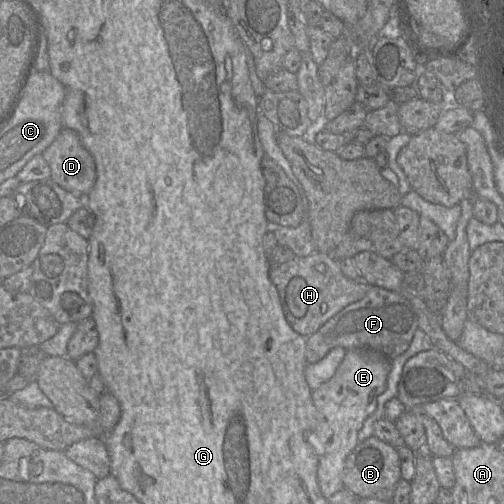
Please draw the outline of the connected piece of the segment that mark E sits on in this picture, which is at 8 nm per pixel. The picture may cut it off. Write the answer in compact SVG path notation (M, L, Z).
M371 349L347 350L334 376L312 391L318 422L307 436L318 455L317 480L323 496L328 500L345 488L342 472L348 455L358 444L358 432L364 421L376 410L377 398L386 389L391 360Z

